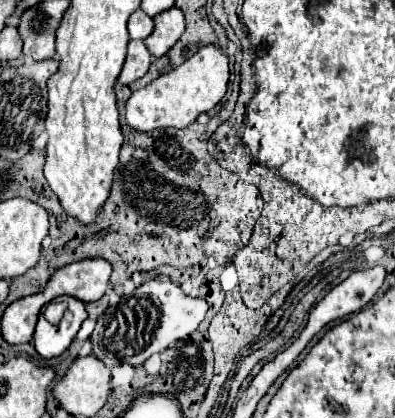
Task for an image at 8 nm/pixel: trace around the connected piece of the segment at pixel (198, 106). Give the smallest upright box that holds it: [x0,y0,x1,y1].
[126,44,228,132]

